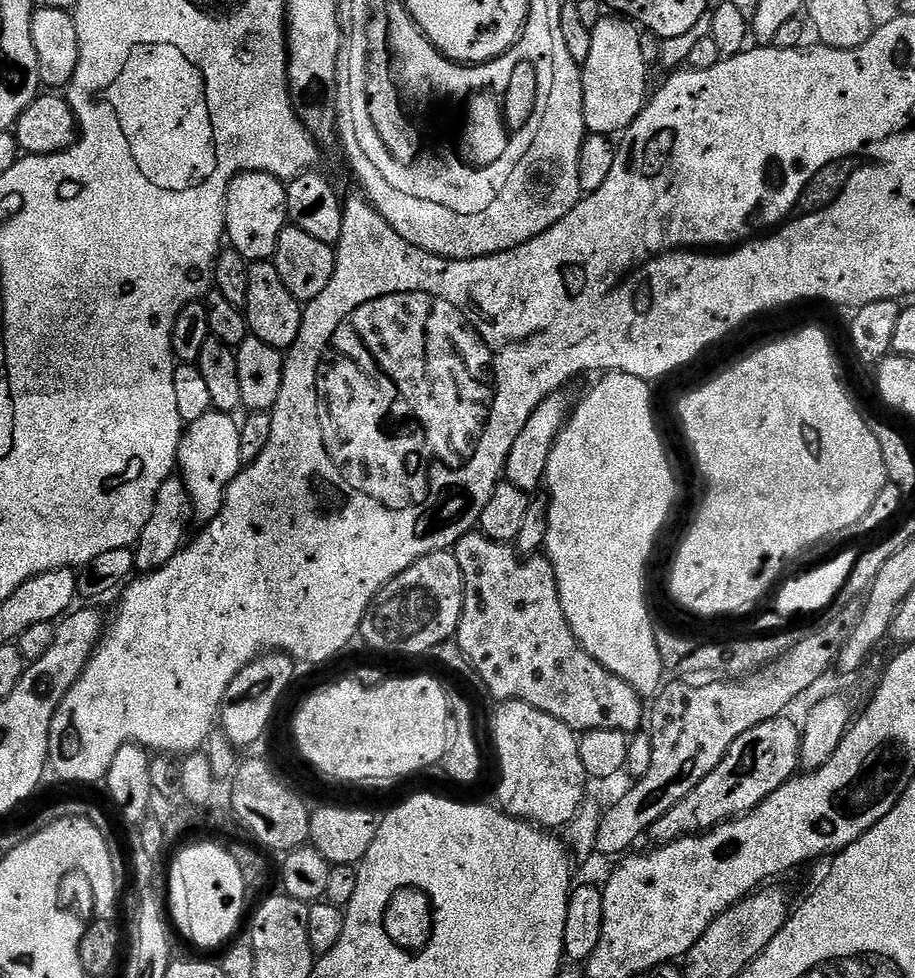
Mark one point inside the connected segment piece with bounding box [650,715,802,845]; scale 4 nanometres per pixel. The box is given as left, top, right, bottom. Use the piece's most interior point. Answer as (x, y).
(767, 757)

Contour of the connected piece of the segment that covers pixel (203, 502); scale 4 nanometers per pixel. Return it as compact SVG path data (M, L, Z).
M210 411L202 414L193 424L187 425L180 438L176 455L178 475L184 481L192 503L192 514L197 521L213 520L220 512L230 482L240 473L242 461L239 454L241 425L235 415Z

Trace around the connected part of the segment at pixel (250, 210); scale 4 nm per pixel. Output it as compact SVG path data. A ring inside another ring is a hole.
M239 172L232 179L224 203L224 231L227 243L238 254L242 254L250 262L271 261L276 254L278 238L288 223L288 189L285 181L271 176L269 172Z

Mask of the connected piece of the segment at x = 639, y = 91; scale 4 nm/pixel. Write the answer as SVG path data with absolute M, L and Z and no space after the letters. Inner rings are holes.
M605 14L592 29L590 54L579 73L582 78L584 126L591 134L615 137L638 118L650 99L649 61L642 56L641 29L619 14Z

